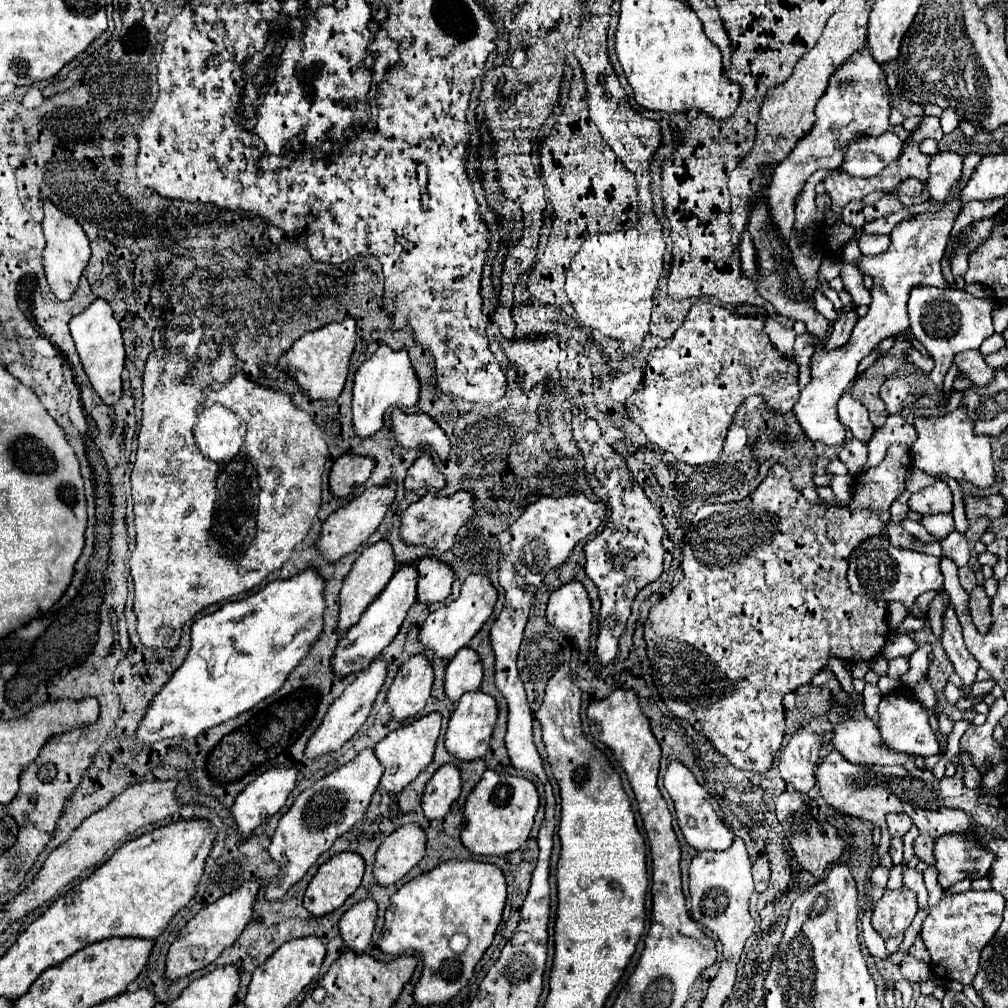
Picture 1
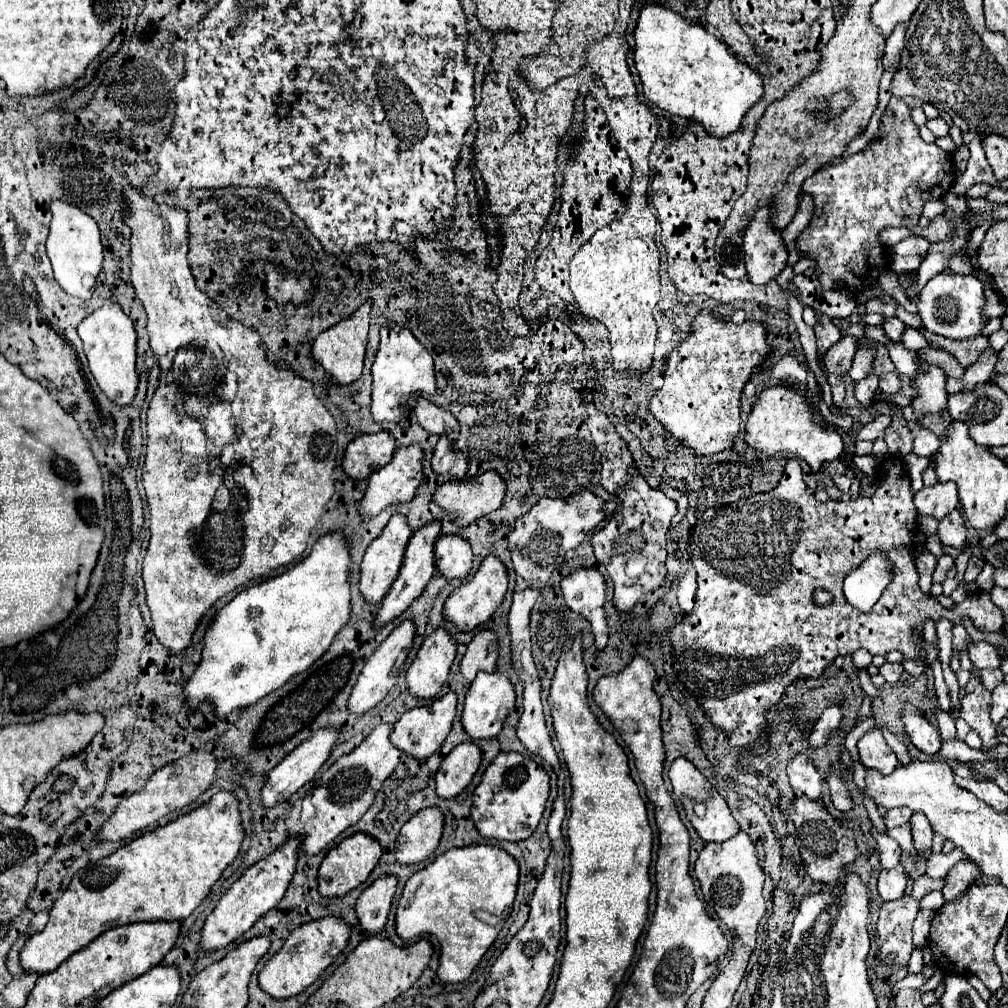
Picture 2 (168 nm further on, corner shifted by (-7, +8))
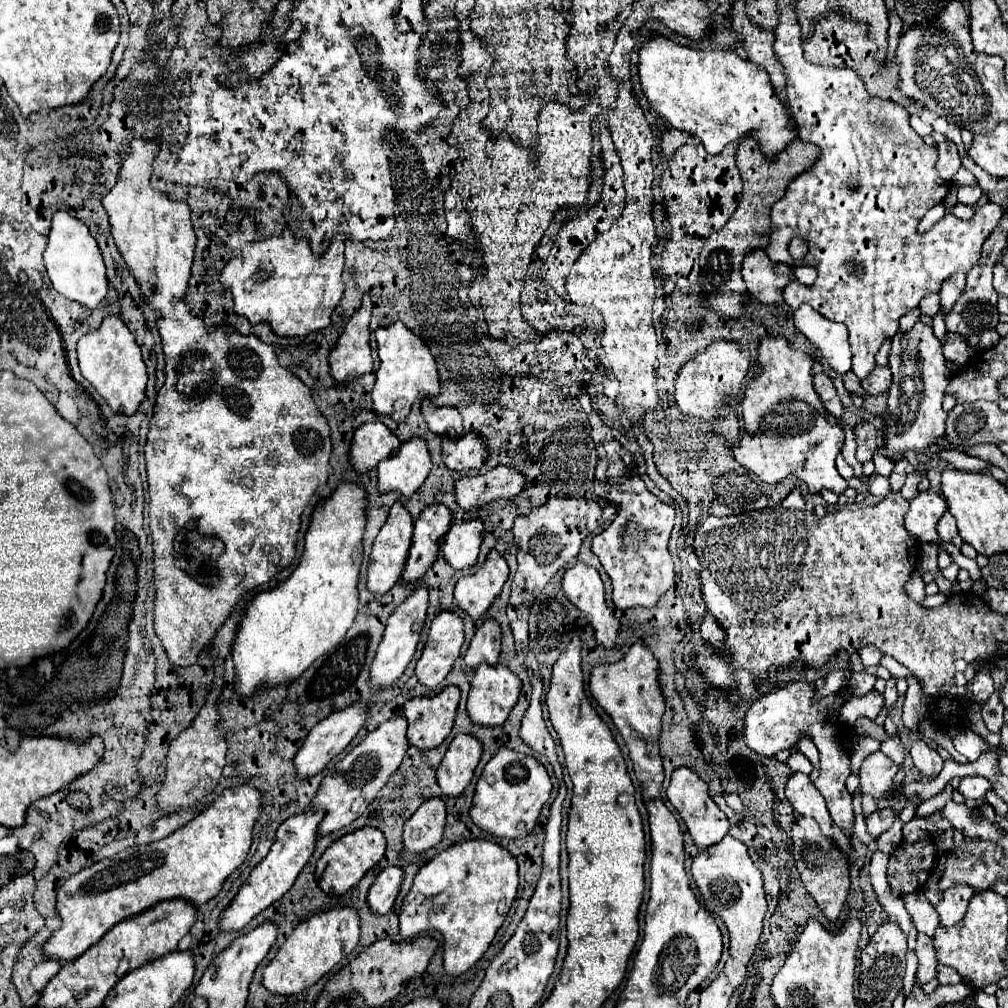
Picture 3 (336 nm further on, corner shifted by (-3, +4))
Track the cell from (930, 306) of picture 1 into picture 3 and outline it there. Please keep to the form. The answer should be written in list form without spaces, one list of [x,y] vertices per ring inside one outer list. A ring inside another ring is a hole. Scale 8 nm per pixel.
[[[952,274],[946,282],[942,282],[942,288],[940,288],[942,316],[946,316],[946,312],[950,312],[950,308],[958,300],[958,296],[962,296],[964,288],[966,288],[966,274]]]

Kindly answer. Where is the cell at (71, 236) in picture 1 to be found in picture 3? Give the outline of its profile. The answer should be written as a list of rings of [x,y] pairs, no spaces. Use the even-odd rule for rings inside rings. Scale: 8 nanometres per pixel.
[[[58,210],[52,218],[48,244],[44,250],[44,266],[48,270],[52,286],[68,300],[80,302],[86,308],[96,308],[100,300],[106,296],[108,280],[104,274],[106,268],[102,262],[100,248],[92,238],[88,226],[64,210]]]

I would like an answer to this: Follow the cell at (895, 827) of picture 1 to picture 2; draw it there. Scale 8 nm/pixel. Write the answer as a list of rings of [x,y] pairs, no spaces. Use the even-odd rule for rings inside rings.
[[[892,808],[884,814],[884,824],[886,824],[886,828],[896,828],[896,826],[908,822],[910,816],[912,816],[910,808]]]

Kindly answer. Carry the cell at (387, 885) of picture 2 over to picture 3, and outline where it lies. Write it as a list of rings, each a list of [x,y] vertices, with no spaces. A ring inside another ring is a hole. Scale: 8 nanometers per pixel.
[[[398,866],[384,868],[376,876],[374,884],[370,886],[370,892],[368,892],[368,898],[366,898],[366,904],[368,904],[370,912],[374,912],[378,916],[388,914],[396,896],[398,896],[400,882],[402,882],[402,870]]]

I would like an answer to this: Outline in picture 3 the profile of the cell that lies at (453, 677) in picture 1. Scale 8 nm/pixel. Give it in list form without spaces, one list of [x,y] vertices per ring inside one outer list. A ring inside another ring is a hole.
[[[486,620],[484,624],[480,624],[464,654],[466,666],[470,668],[476,668],[480,664],[494,666],[500,656],[500,638],[502,632],[496,620]]]

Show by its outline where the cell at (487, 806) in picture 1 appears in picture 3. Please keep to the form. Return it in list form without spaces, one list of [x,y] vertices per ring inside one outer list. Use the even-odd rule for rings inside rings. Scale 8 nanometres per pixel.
[[[502,746],[498,754],[484,766],[482,776],[476,782],[470,816],[476,826],[492,836],[512,840],[526,838],[534,830],[540,810],[550,798],[550,790],[552,782],[548,778],[548,772],[536,758],[512,752]]]

